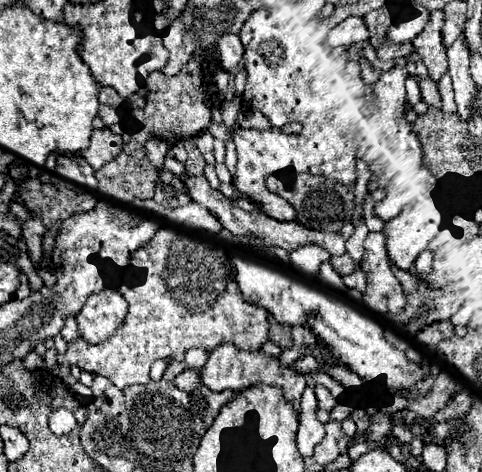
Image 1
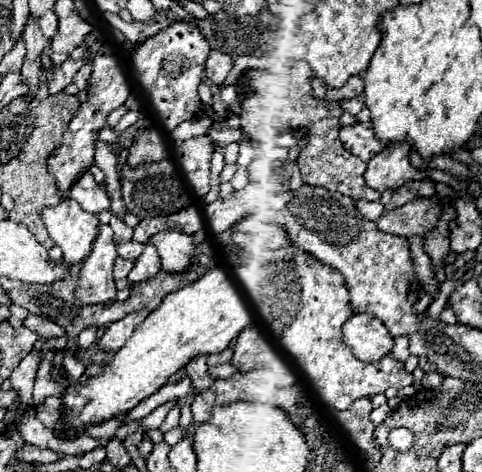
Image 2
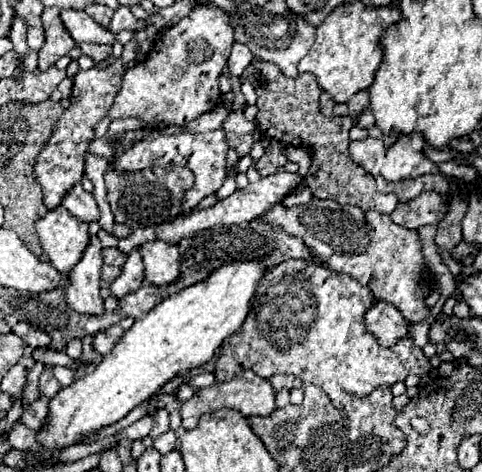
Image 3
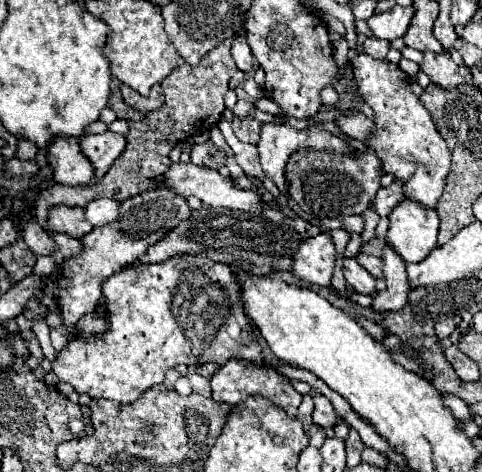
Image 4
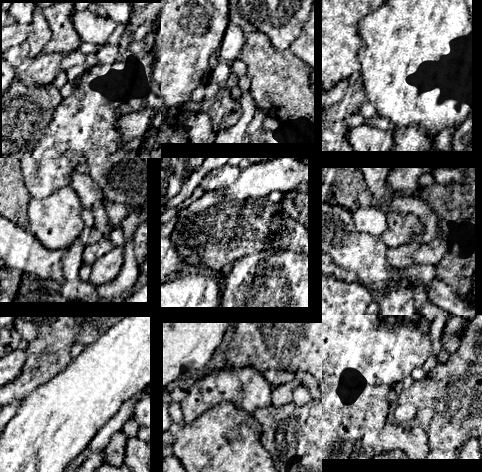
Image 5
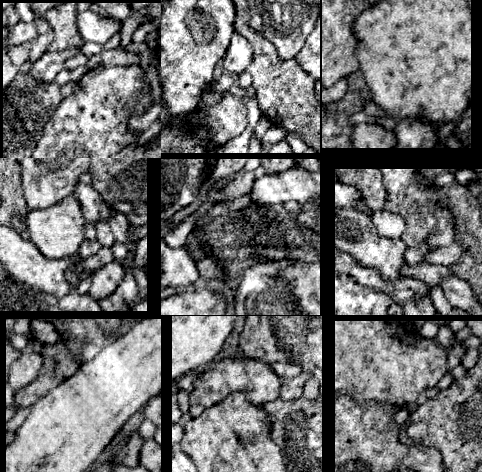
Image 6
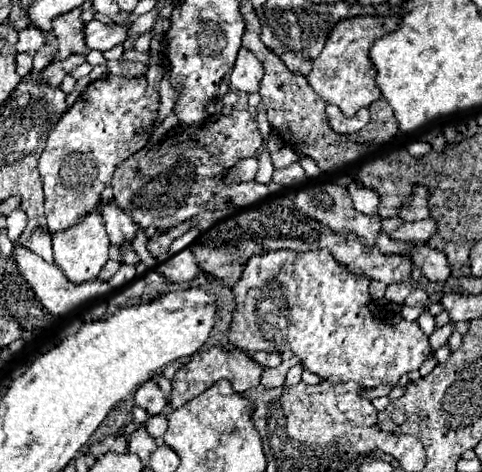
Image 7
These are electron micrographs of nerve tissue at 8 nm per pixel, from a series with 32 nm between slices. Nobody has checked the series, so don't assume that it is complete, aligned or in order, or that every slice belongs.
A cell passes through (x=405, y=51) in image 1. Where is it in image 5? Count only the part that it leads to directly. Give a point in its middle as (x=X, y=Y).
(x=107, y=53)

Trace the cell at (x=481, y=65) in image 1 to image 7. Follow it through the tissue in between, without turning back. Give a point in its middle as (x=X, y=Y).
(x=24, y=63)

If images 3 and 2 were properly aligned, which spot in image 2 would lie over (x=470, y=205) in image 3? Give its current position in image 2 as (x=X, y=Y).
(x=458, y=213)

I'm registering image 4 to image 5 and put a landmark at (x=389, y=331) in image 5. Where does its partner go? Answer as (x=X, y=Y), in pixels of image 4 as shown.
(x=92, y=344)

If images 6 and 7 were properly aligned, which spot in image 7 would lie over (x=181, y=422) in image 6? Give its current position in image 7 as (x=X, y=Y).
(x=165, y=413)

